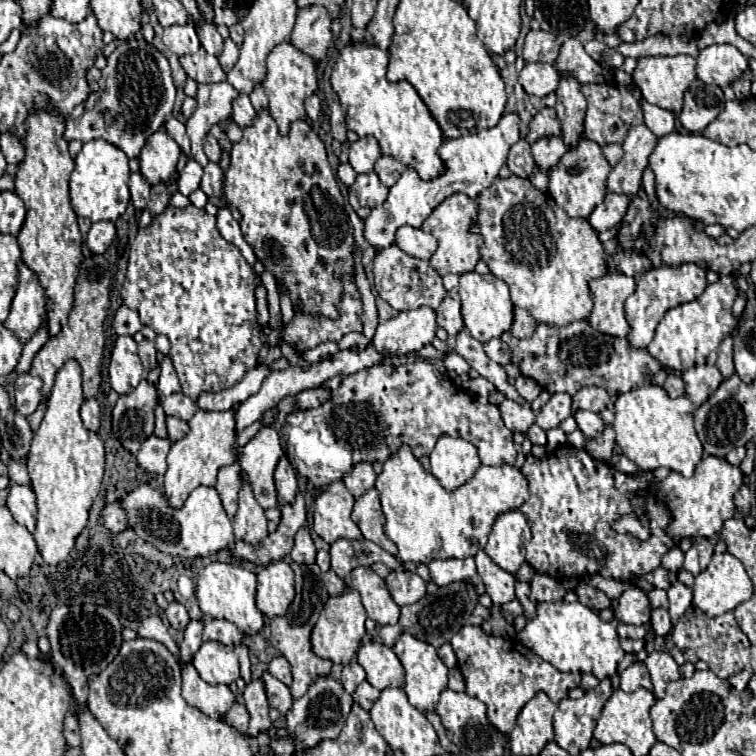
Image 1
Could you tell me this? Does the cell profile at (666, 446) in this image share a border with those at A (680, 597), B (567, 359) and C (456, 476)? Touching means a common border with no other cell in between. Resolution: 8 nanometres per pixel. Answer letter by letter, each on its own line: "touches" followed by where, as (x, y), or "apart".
A: apart
B: touches (632, 389)
C: apart

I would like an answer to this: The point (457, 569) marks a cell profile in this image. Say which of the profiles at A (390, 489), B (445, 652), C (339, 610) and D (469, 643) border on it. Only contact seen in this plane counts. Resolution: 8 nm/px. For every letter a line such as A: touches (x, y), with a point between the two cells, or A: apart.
A: touches (451, 557)
B: apart
C: apart
D: apart

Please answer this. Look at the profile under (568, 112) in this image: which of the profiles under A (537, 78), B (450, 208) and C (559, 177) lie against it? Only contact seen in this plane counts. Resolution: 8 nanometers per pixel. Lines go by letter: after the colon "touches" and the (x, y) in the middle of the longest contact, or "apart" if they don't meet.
A: touches (558, 83)
B: apart
C: touches (576, 143)

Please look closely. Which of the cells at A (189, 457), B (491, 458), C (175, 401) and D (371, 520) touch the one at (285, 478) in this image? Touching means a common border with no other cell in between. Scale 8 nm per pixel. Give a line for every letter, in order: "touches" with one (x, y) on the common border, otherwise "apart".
A: apart
B: touches (291, 462)
C: apart
D: apart

